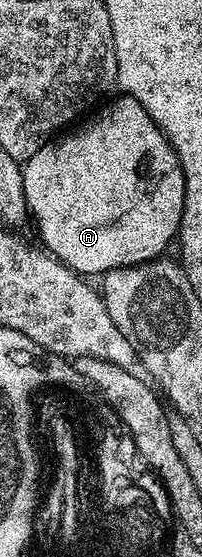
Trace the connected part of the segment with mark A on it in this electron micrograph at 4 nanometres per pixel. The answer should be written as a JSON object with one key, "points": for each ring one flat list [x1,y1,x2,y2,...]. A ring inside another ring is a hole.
{"points":[[124,94,118,95,118,97,118,100,110,99,108,101,110,104,90,124,85,124,82,128,74,127,69,130,74,130,74,132,66,131,64,134,48,140,42,148,35,150,35,154,31,154,29,160,24,161,21,170,23,174,23,194,25,195,25,201,29,204,32,223,37,223,37,232,41,235,42,240,40,243,44,245,49,255,57,257,72,272,76,272,85,278,97,278,116,268,123,268,126,264,142,264,168,253,165,251,168,250,169,243,174,243,177,240,177,232,181,228,181,219,183,218,185,179,175,150,170,146,168,138,161,132,161,127,151,118,151,114,147,114,147,110,143,110,143,106,139,106,139,102,135,102,135,98]]}

